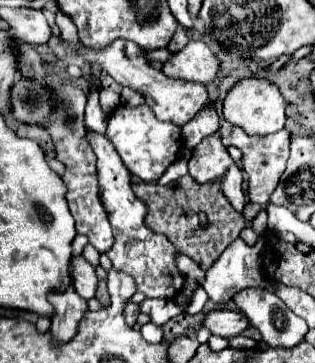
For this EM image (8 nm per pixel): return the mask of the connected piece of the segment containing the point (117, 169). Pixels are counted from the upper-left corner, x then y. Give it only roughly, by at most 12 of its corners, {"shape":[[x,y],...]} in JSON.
{"shape":[[87,138],[115,244],[113,268],[149,298],[173,298],[177,248],[145,226],[147,206],[111,142]]}

